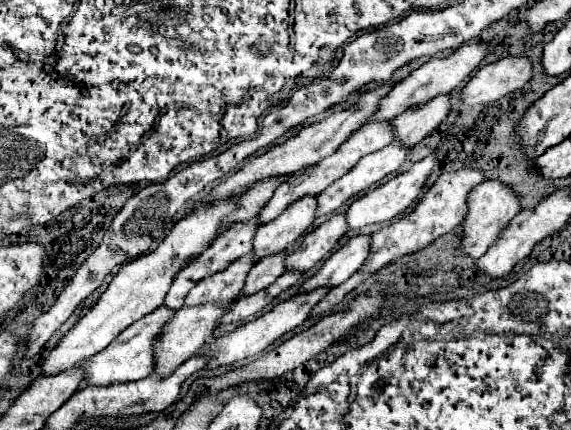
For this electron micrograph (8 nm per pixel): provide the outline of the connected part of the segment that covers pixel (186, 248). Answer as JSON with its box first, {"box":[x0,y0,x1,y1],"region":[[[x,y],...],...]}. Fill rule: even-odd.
{"box":[41,197,239,377],"region":[[[239,197],[217,201],[213,205],[209,205],[207,209],[197,211],[195,215],[189,215],[187,219],[181,219],[175,223],[175,227],[171,229],[171,233],[161,241],[161,245],[143,257],[133,259],[131,263],[127,263],[125,267],[121,267],[121,271],[113,277],[113,281],[107,285],[105,293],[97,299],[97,303],[89,309],[87,315],[83,315],[59,341],[57,345],[51,349],[51,353],[45,357],[43,365],[41,365],[41,373],[43,377],[49,375],[59,375],[71,367],[77,367],[79,363],[83,363],[85,359],[93,357],[95,353],[103,351],[121,331],[125,331],[129,325],[133,325],[137,319],[141,319],[143,315],[155,311],[157,307],[163,305],[165,295],[175,279],[175,275],[181,271],[181,265],[185,263],[185,259],[189,259],[191,255],[205,251],[209,247],[209,243],[213,241],[221,219],[233,211],[237,207]]]}

